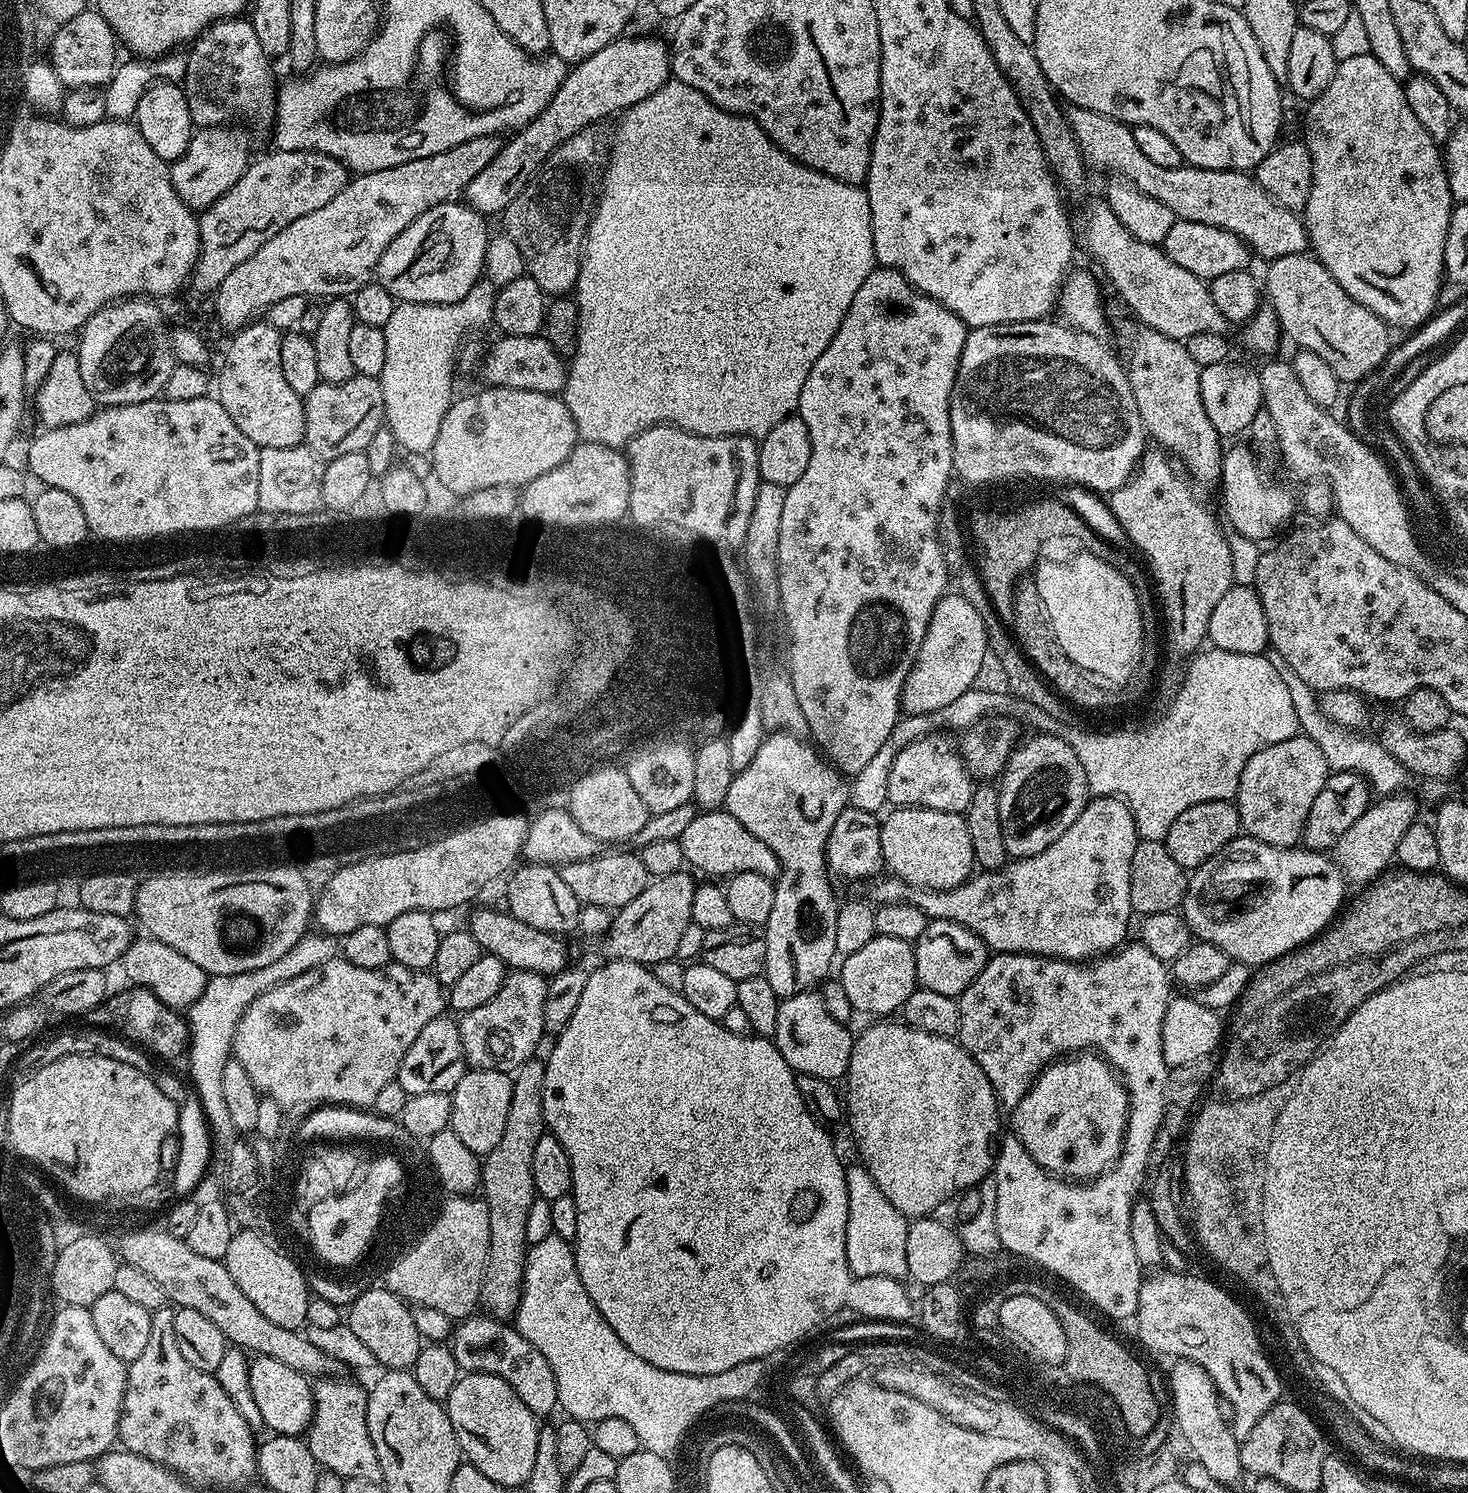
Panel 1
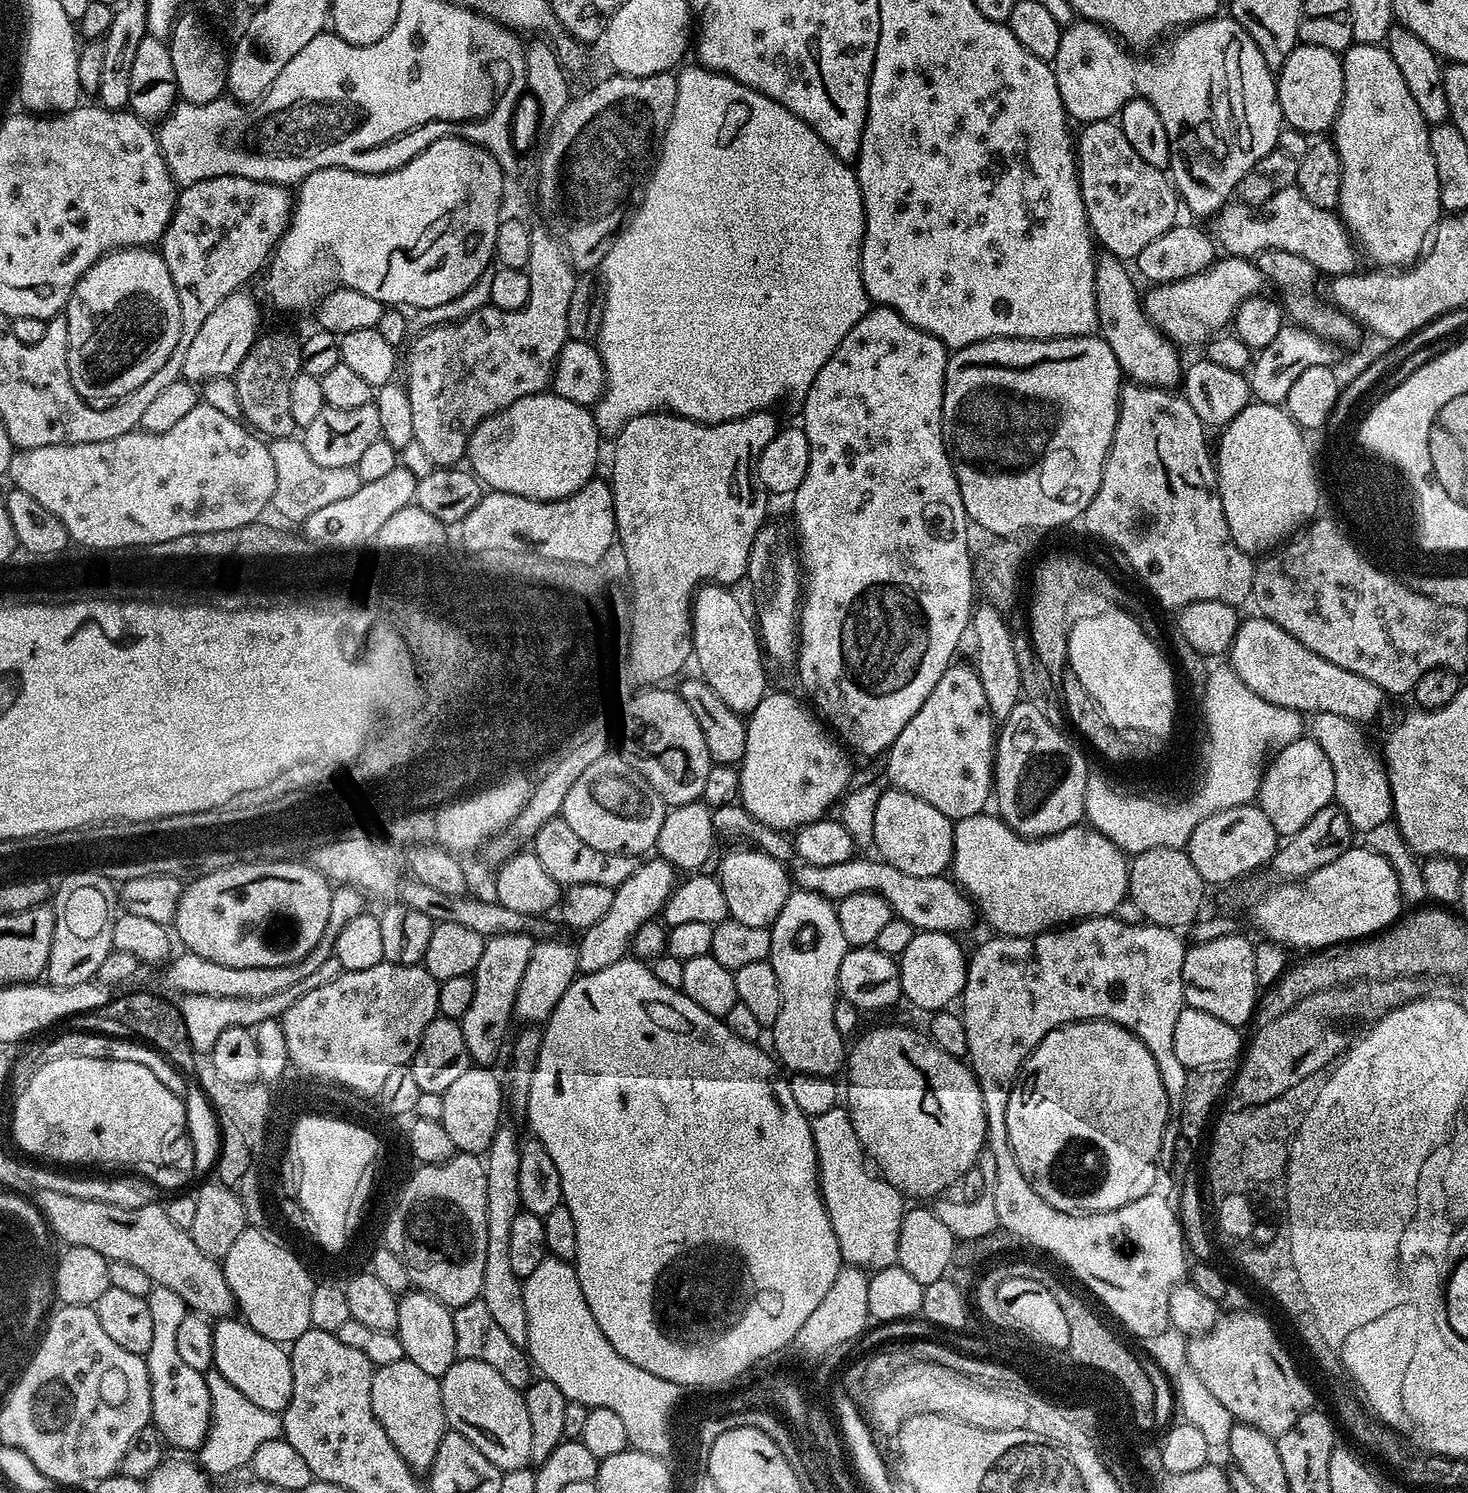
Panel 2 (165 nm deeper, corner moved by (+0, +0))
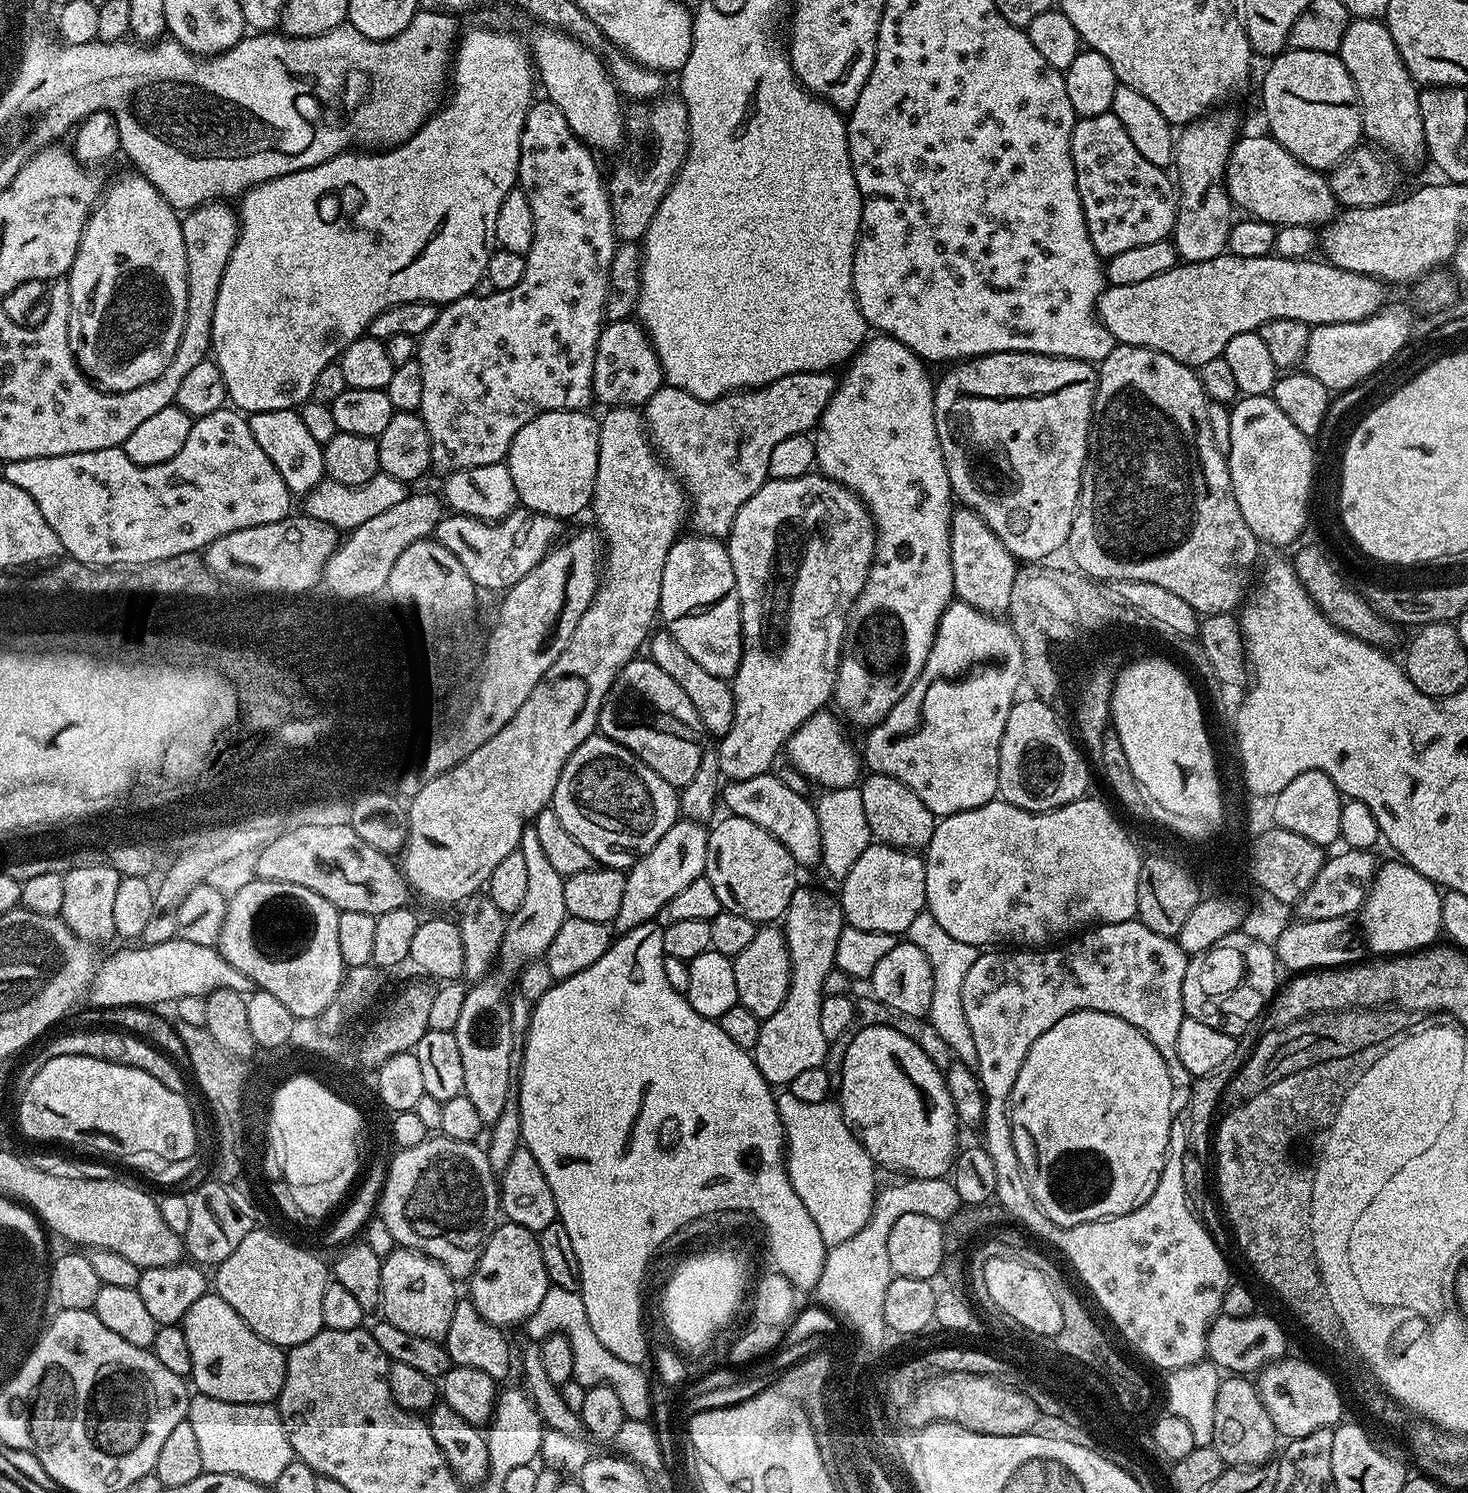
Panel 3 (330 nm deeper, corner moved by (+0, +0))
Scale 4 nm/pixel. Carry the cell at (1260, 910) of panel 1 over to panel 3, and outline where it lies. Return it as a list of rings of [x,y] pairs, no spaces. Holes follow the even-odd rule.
[[[1392,858],[1389,864],[1381,863],[1376,869],[1363,909],[1359,913],[1359,927],[1362,929],[1363,939],[1367,947],[1380,954],[1407,954],[1419,952],[1422,948],[1431,948],[1437,943],[1436,939],[1442,936],[1442,892],[1437,885],[1432,884],[1418,870],[1411,868],[1409,864]]]

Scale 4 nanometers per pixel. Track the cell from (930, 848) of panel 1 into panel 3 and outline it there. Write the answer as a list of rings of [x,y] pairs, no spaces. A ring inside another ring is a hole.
[[[879,774],[865,775],[859,785],[859,790],[862,794],[862,807],[866,809],[866,822],[870,826],[873,837],[879,843],[905,850],[927,849],[936,829],[938,817],[930,810],[926,810],[922,798],[918,798],[914,790],[898,782],[898,778]]]

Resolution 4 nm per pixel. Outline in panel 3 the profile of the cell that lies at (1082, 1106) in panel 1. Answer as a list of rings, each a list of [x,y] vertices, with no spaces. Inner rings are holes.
[[[1085,1010],[1066,1014],[1034,1046],[1030,1046],[1030,1054],[1026,1054],[1026,1062],[1022,1062],[1022,1070],[1018,1070],[1018,1078],[1014,1078],[1012,1093],[1008,1099],[1008,1117],[1010,1130],[1014,1134],[1014,1151],[1018,1153],[1018,1162],[1022,1166],[1022,1174],[1028,1183],[1030,1194],[1034,1202],[1044,1212],[1044,1217],[1059,1228],[1073,1228],[1086,1222],[1095,1220],[1109,1220],[1112,1216],[1130,1214],[1150,1194],[1154,1194],[1154,1186],[1158,1186],[1158,1178],[1162,1178],[1164,1163],[1168,1157],[1168,1143],[1174,1127],[1172,1121],[1172,1091],[1174,1085],[1170,1074],[1166,1070],[1166,1062],[1162,1062],[1162,1054],[1154,1050],[1154,1042],[1146,1038],[1146,1034],[1139,1032],[1130,1022],[1118,1018],[1114,1014]]]

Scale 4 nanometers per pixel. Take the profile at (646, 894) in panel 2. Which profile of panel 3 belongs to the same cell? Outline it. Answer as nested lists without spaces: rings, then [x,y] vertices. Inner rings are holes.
[[[677,819],[670,830],[666,830],[666,834],[658,838],[652,849],[627,869],[622,907],[618,909],[614,921],[617,933],[623,934],[634,930],[634,926],[653,923],[659,917],[662,906],[666,906],[666,902],[670,902],[674,894],[678,894],[685,886],[690,886],[690,882],[703,877],[708,833],[709,829],[699,820]]]

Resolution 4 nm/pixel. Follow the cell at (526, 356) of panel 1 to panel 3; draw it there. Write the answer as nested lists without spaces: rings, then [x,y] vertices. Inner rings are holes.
[[[632,318],[605,323],[594,358],[593,397],[613,408],[642,406],[664,383],[660,359],[643,324]]]

